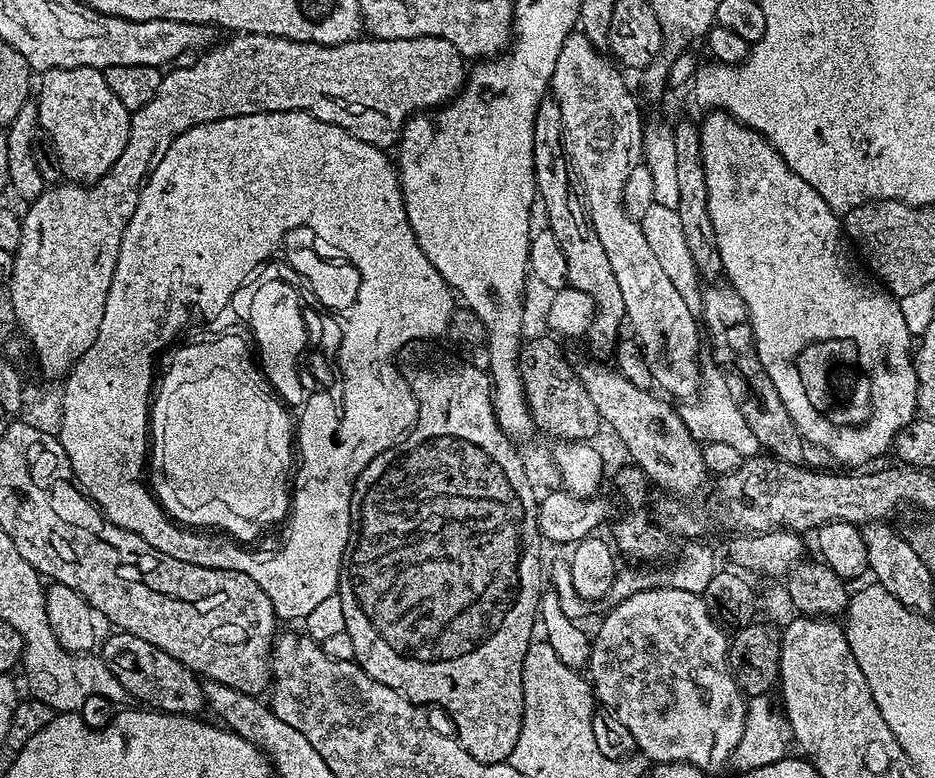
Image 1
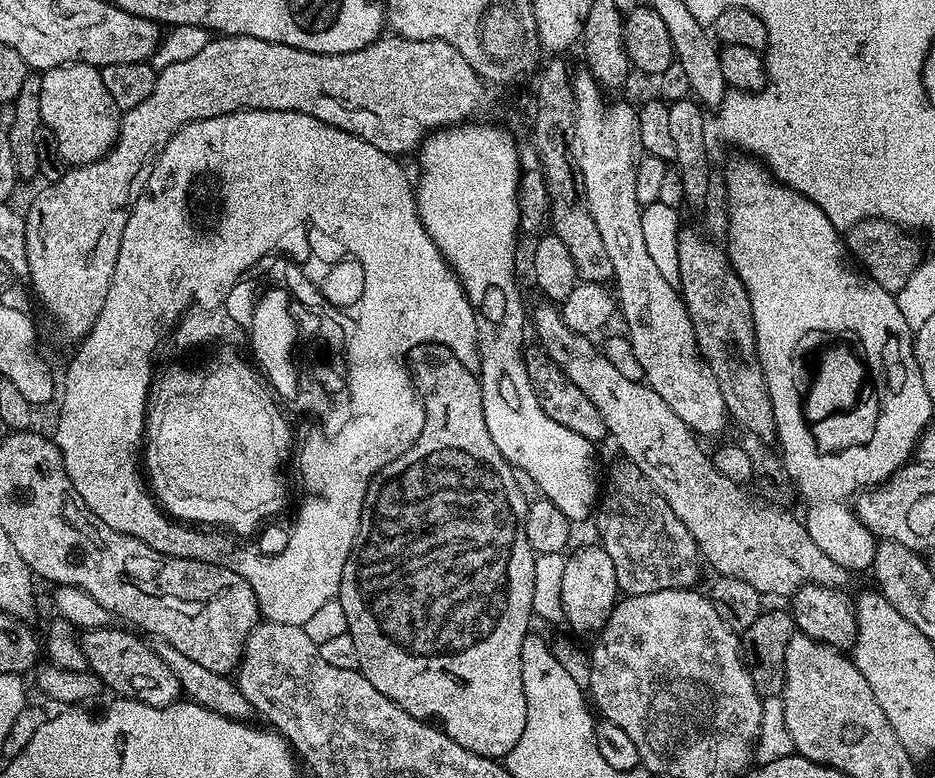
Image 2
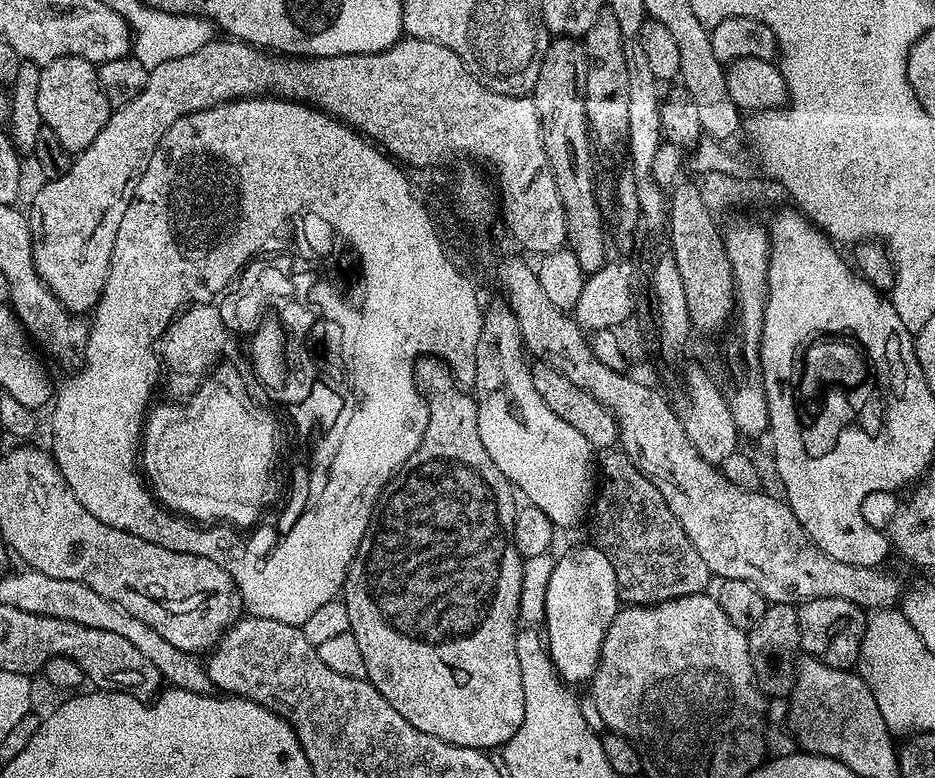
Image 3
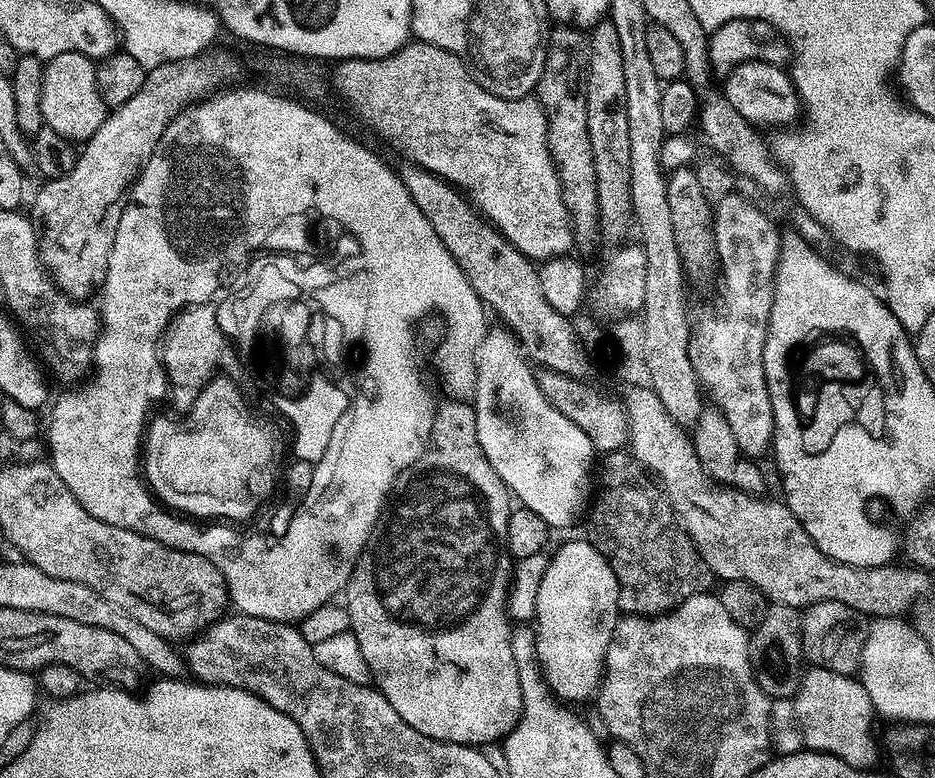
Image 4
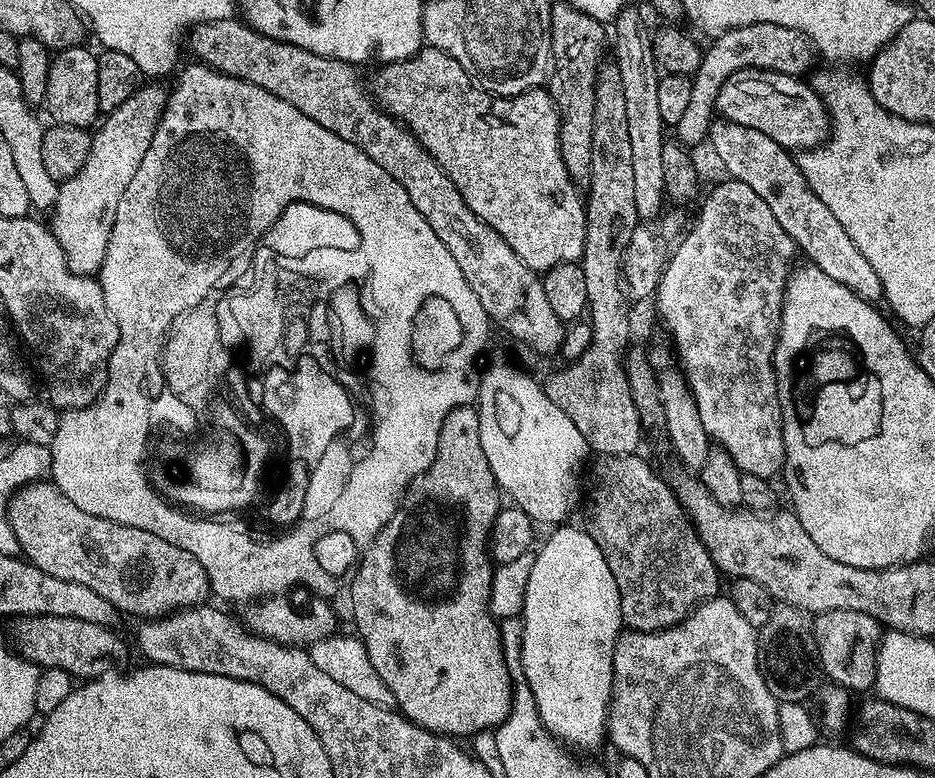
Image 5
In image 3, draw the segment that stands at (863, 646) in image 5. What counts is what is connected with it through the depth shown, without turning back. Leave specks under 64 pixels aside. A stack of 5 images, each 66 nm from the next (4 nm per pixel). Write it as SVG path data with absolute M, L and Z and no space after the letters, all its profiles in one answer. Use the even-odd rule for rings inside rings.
M814 598L805 600L796 608L800 627L800 647L813 660L826 662L826 666L857 667L864 631L868 625L865 609L846 598Z

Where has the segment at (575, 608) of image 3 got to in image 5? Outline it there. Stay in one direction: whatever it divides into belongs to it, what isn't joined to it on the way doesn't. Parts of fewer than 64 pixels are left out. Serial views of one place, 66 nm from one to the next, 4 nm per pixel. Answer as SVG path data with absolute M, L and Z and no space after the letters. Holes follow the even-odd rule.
M560 526L555 529L556 532L548 541L545 542L541 548L538 548L536 552L536 560L533 563L533 568L529 571L529 580L525 584L524 592L524 607L522 611L522 623L524 629L522 630L522 670L526 674L526 682L530 686L530 690L534 694L534 702L536 703L536 709L538 714L542 718L544 727L556 737L557 741L563 742L569 749L572 748L596 748L600 743L605 743L606 729L608 726L608 705L612 702L612 663L614 662L614 646L616 640L622 631L622 610L620 609L620 595L618 594L618 582L614 582L614 574L610 574L610 566L606 566L606 558L602 558L602 550L598 550L598 542L594 542L594 538L583 527L580 528L564 528L568 526Z

